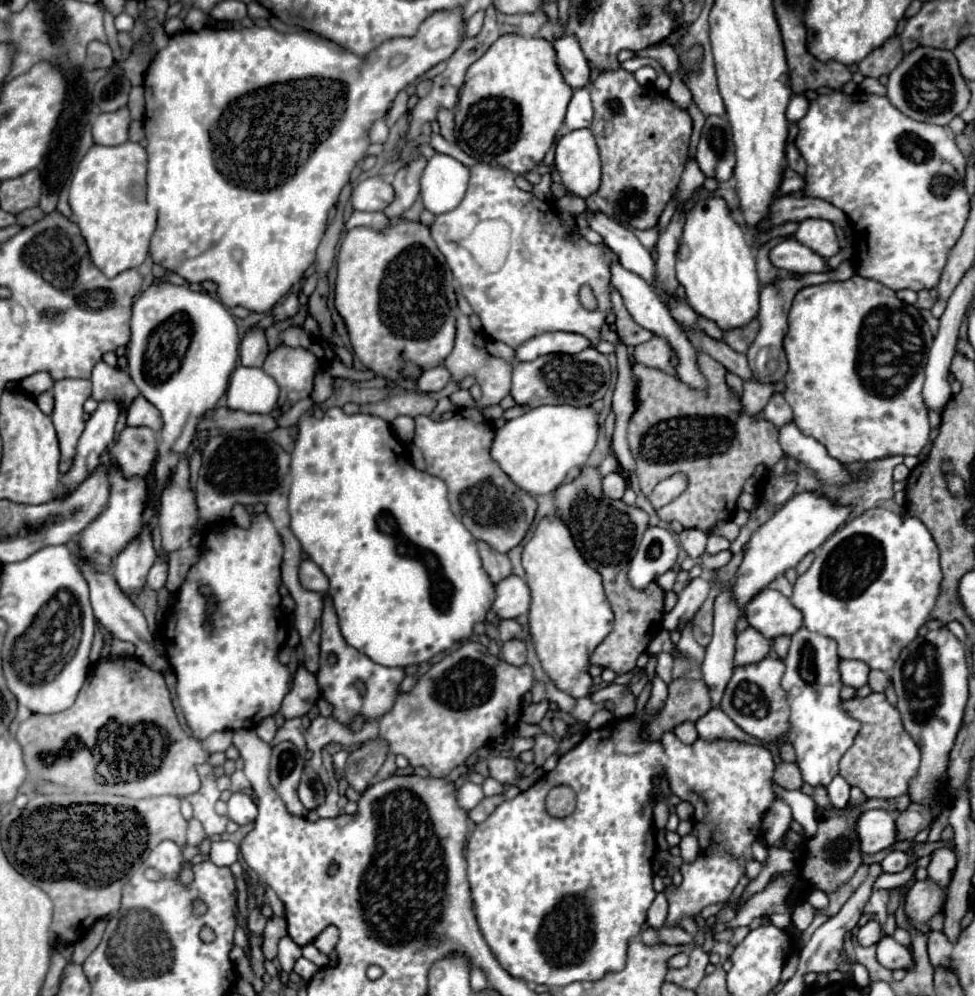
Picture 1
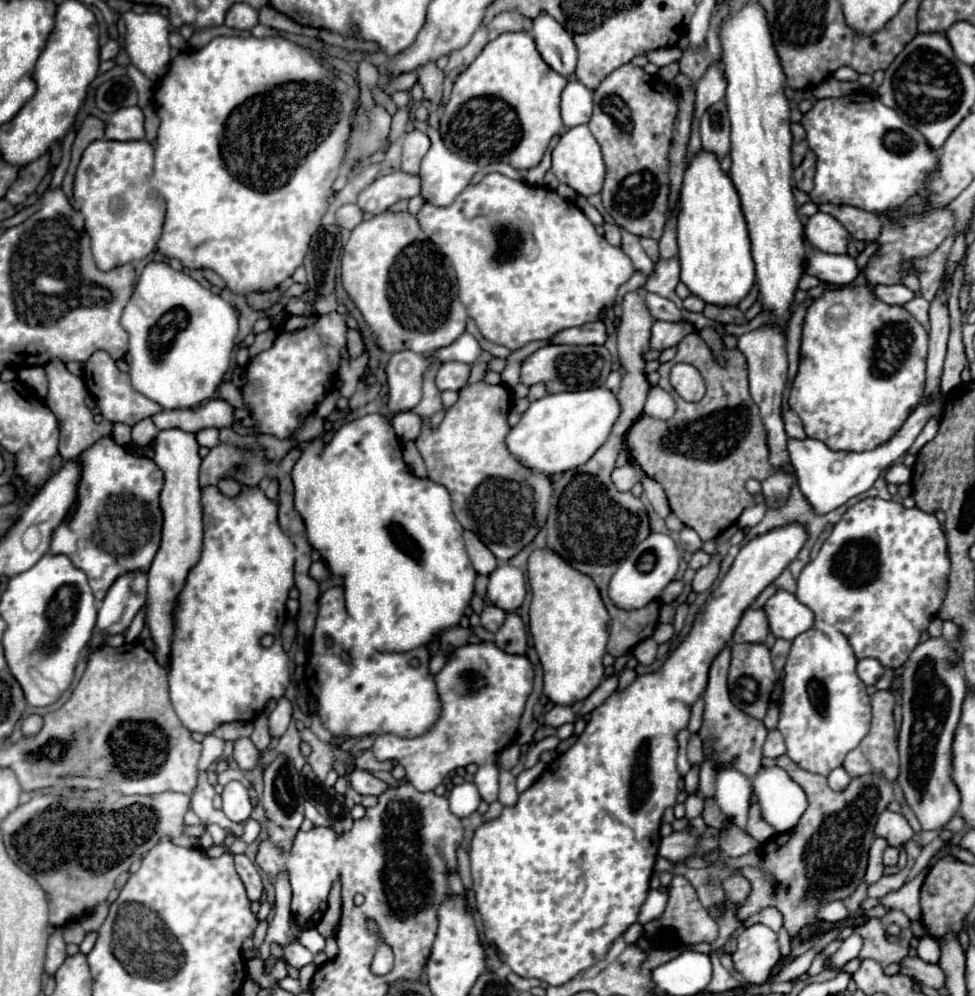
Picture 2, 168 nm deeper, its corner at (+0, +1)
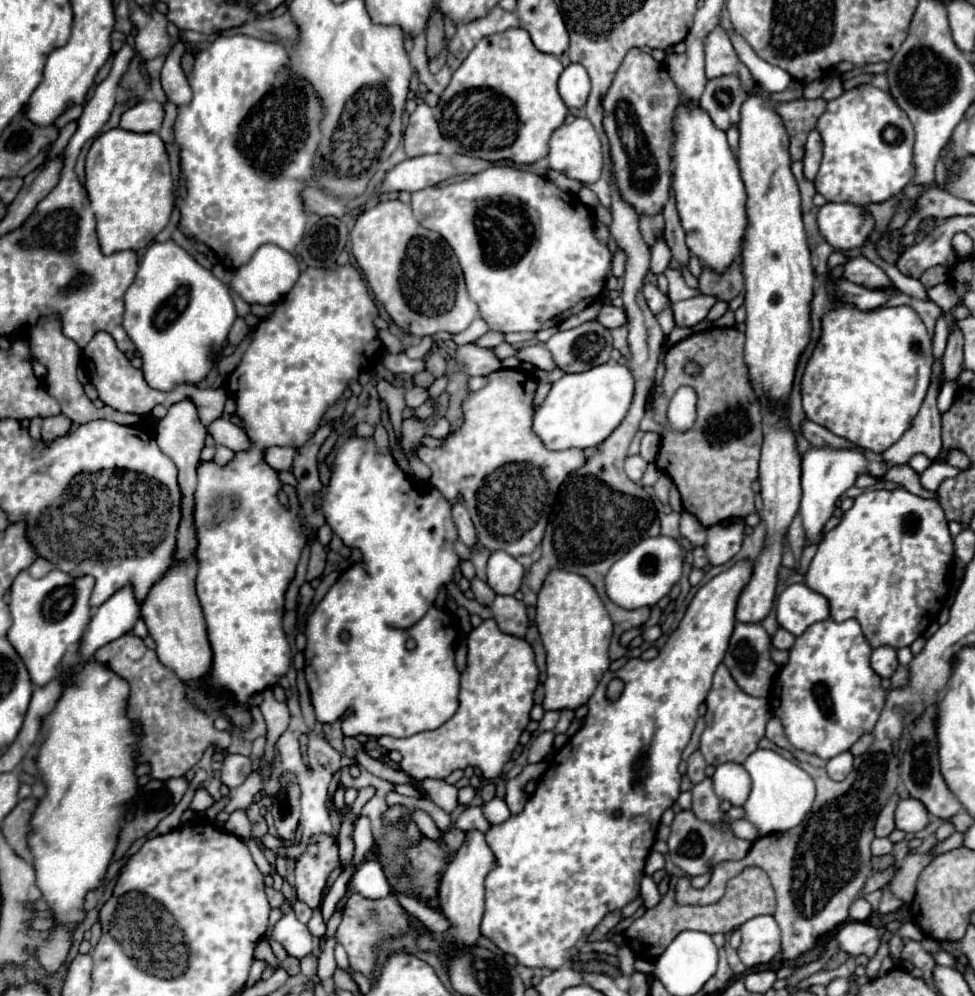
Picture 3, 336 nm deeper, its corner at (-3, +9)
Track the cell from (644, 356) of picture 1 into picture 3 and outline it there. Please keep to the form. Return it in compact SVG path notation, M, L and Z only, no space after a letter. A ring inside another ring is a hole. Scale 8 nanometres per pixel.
M697 295L697 297L691 297L691 299L685 299L681 303L675 303L673 305L673 311L675 311L675 323L677 325L685 325L685 327L693 327L697 325L699 321L703 321L709 313L709 309L717 303L719 299L711 297L711 295Z

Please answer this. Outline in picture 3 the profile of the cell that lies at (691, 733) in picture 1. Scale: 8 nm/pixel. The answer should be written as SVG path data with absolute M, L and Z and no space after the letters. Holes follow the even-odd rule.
M695 751L687 759L687 777L689 777L689 781L693 785L697 785L697 783L701 783L705 779L705 767L707 767L707 763L705 763L705 759L703 759L703 755L699 751Z

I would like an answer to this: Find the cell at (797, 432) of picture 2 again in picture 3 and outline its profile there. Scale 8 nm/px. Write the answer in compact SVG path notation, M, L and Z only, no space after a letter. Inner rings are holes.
M805 421L801 427L805 439L813 445L813 447L857 447L851 441L833 435L831 431L827 431L825 427L813 423L813 421Z

